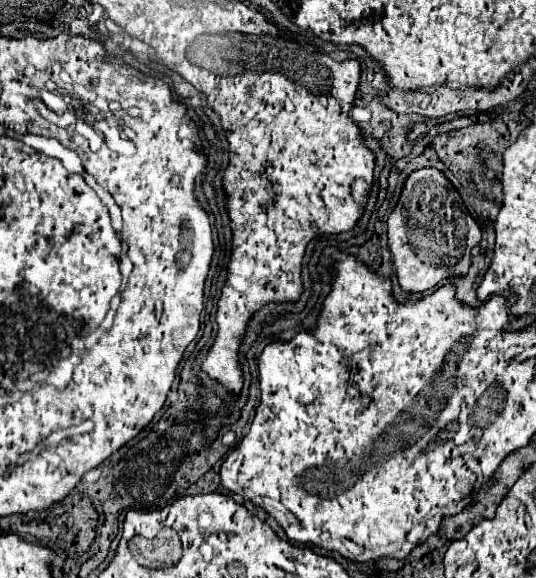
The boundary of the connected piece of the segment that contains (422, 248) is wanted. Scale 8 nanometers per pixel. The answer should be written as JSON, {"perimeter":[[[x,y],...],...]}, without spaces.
{"perimeter":[[[435,168],[413,172],[401,198],[389,216],[387,246],[401,290],[419,294],[435,288],[443,280],[463,278],[471,264],[471,250],[481,242],[481,228],[463,208],[461,196],[449,180]]]}

